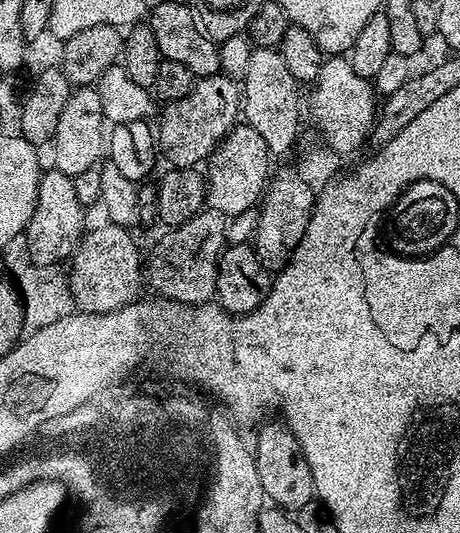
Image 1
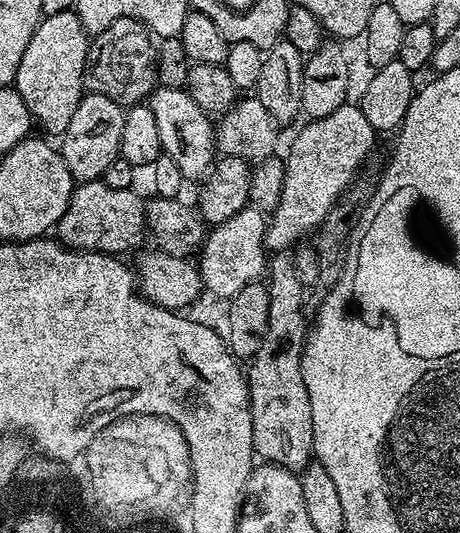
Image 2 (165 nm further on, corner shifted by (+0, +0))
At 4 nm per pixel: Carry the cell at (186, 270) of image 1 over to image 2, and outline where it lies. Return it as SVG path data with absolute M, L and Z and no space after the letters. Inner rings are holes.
M251 206L238 210L234 218L215 225L205 235L198 253L198 267L205 289L216 296L231 298L247 284L255 284L266 272L264 235L267 232L266 213Z

